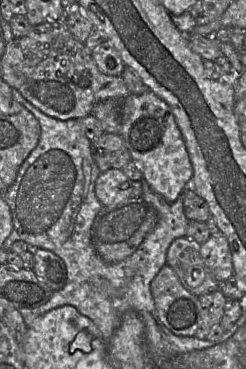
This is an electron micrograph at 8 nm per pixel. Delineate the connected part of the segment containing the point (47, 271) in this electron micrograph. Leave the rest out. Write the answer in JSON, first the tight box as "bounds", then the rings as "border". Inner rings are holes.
{"bounds":[33,248,67,292],"border":[[[33,248],[35,274],[52,292],[63,288],[67,282],[67,269],[64,261],[52,251]]]}

